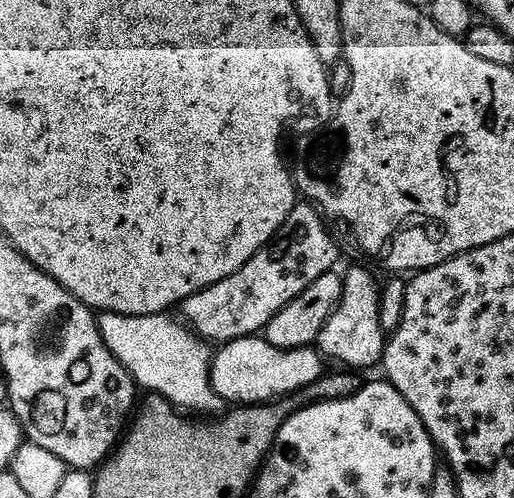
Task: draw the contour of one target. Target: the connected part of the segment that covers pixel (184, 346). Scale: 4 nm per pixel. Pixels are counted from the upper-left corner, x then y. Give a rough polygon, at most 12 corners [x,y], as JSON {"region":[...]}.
{"region":[[104,312],[137,387],[219,411],[209,343],[167,313]]}

